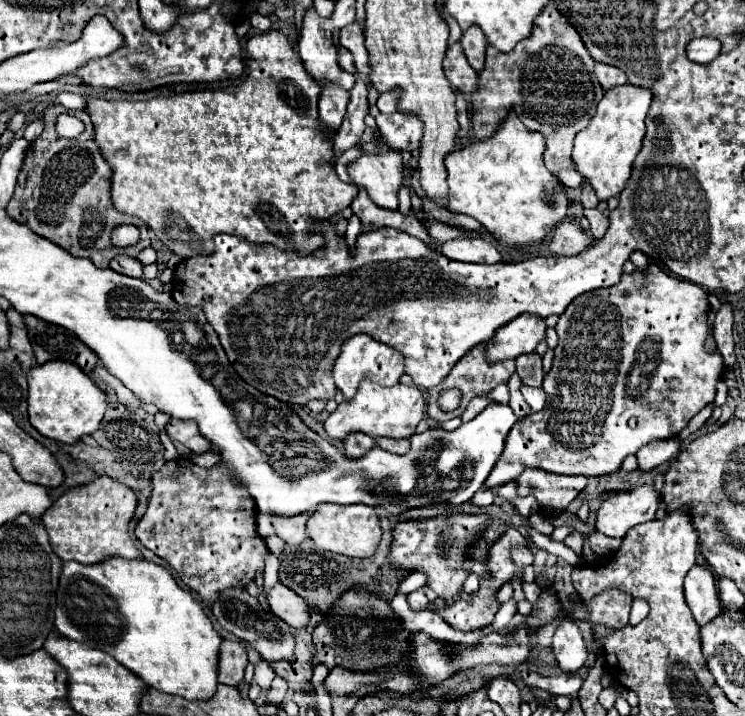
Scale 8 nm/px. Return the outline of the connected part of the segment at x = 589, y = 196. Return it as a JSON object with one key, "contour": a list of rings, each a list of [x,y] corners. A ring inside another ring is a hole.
{"contour":[[[582,185],[582,205],[584,207],[588,207],[588,209],[594,209],[594,207],[598,207],[598,197],[596,197],[596,193],[594,193],[594,189],[590,187],[590,185]]]}

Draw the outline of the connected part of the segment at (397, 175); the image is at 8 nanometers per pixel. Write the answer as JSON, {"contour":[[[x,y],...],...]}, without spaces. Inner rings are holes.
{"contour":[[[370,127],[362,133],[362,137],[360,137],[356,147],[362,151],[362,155],[346,165],[346,171],[352,177],[352,183],[362,185],[368,191],[370,199],[378,207],[392,209],[392,211],[398,209],[398,189],[404,185],[402,183],[402,155],[400,155],[400,149],[392,149],[390,145],[386,145],[386,141],[380,137],[380,133],[374,133],[374,129],[370,129]],[[366,143],[372,143],[378,149],[378,153],[368,153],[364,149]]]}

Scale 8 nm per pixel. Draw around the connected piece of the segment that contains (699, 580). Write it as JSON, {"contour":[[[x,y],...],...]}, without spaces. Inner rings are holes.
{"contour":[[[694,565],[688,571],[684,581],[684,597],[698,625],[706,625],[722,611],[718,579],[706,565]]]}

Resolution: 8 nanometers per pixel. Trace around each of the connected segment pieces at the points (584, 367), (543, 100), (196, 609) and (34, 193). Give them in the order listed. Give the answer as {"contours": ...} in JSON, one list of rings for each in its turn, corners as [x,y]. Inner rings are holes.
{"contours":[[[[650,263],[644,271],[624,273],[618,285],[576,297],[556,325],[558,345],[554,349],[554,365],[542,383],[546,405],[542,411],[530,413],[514,423],[502,455],[488,475],[486,487],[492,489],[514,481],[528,467],[558,475],[614,473],[640,447],[658,439],[676,437],[698,411],[714,401],[716,385],[726,373],[720,353],[706,353],[704,349],[710,337],[708,309],[708,293],[702,287],[666,273],[656,263]],[[630,417],[638,419],[634,429],[628,427]]],[[[550,1],[536,17],[536,25],[512,53],[500,53],[486,47],[486,63],[480,73],[478,91],[472,95],[472,129],[474,139],[486,139],[508,111],[514,111],[520,121],[546,137],[544,163],[552,173],[562,169],[576,169],[572,161],[572,145],[578,131],[582,131],[596,113],[604,89],[594,75],[594,59],[584,47],[576,29]]],[[[108,557],[94,565],[82,565],[78,561],[64,563],[60,573],[60,585],[56,593],[56,629],[60,635],[86,643],[88,647],[102,649],[118,663],[136,673],[146,685],[180,695],[184,699],[210,699],[216,691],[216,663],[220,651],[220,635],[214,631],[210,619],[202,607],[186,593],[172,573],[148,559],[122,559]]],[[[54,103],[44,109],[40,119],[44,121],[44,131],[38,139],[30,143],[30,149],[26,151],[24,167],[18,175],[16,191],[10,203],[6,205],[6,213],[14,221],[30,227],[36,235],[60,245],[62,249],[70,251],[76,257],[90,259],[98,267],[108,267],[112,257],[116,255],[136,257],[142,249],[150,247],[148,225],[140,221],[140,217],[132,217],[116,211],[110,201],[112,169],[102,159],[100,149],[94,143],[94,129],[92,129],[90,115],[86,111],[70,111]],[[60,113],[70,113],[78,117],[86,125],[84,133],[74,139],[58,137],[54,131],[54,119]],[[120,223],[132,223],[140,229],[142,233],[140,245],[120,249],[110,243],[110,233]]]]}

